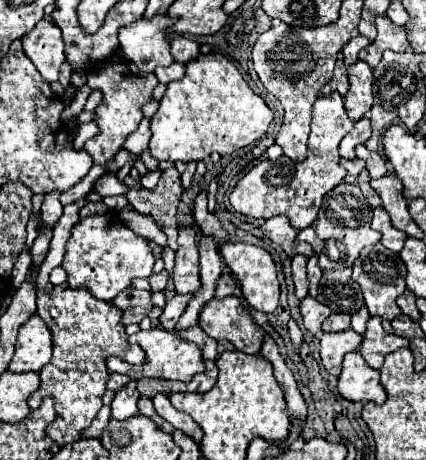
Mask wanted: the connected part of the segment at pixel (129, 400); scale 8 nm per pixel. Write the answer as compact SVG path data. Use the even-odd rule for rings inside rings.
M129 381L123 389L119 389L115 393L115 399L111 403L111 417L115 419L129 419L133 415L139 415L137 409L137 399L139 399L139 391L135 387L135 381Z

